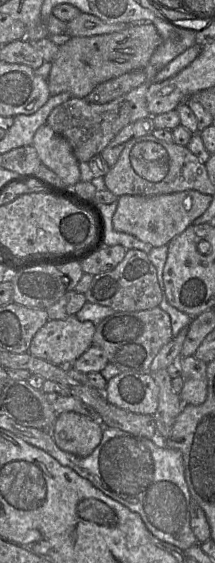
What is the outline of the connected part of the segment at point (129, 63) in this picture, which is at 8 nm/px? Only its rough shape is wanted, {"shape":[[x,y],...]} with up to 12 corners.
{"shape":[[151,22],[71,37],[47,79],[50,96],[84,99],[143,69],[162,44]]}

